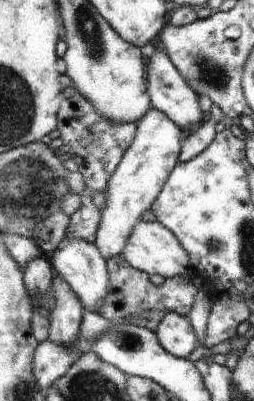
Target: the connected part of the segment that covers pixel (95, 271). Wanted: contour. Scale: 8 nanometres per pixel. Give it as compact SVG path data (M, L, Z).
M64 235L58 248L51 253L49 260L55 275L62 276L66 280L66 284L76 292L84 310L97 313L102 300L109 293L109 271L108 262L95 243L74 240L74 238L68 238Z

